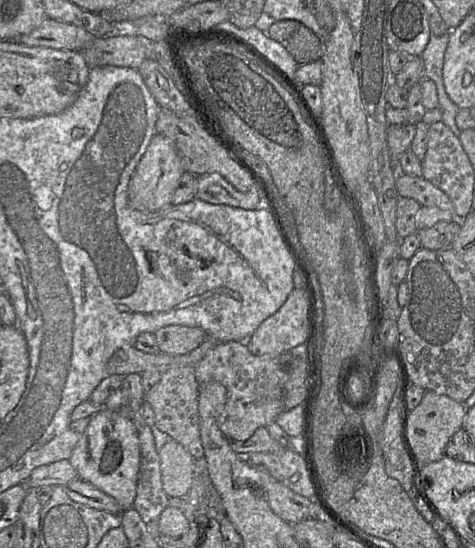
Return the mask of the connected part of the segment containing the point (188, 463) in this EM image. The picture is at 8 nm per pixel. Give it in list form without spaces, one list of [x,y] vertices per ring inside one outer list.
[[[174,440],[164,444],[158,455],[162,487],[168,498],[185,495],[193,482],[196,459]]]

